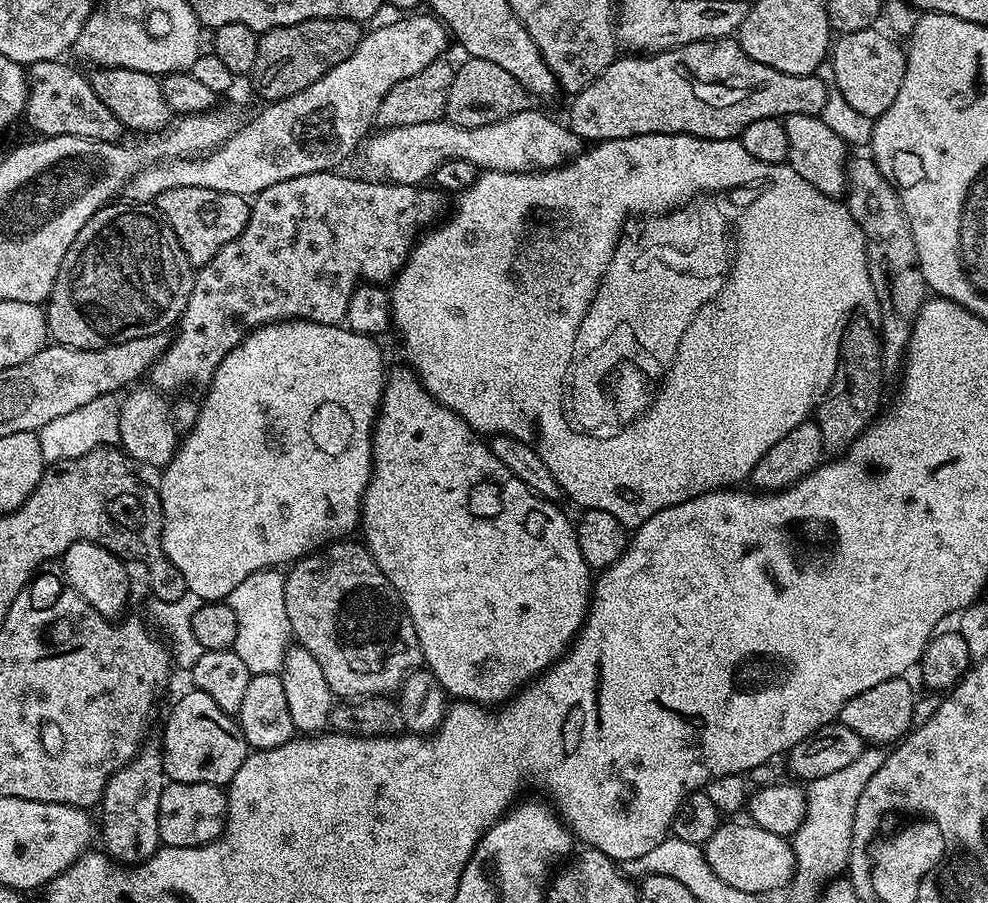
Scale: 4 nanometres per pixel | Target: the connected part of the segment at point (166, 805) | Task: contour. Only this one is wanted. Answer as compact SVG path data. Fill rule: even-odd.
M206 782L165 783L162 799L158 801L158 834L161 845L165 848L197 848L203 844L214 842L224 832L228 821L228 794L221 785Z

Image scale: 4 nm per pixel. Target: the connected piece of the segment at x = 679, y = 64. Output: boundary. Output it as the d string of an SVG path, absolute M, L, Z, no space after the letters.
M735 39L699 40L686 46L670 48L666 52L621 55L613 64L606 66L606 70L602 70L602 74L598 74L598 78L594 78L594 82L590 82L590 86L586 86L581 92L575 93L571 97L572 105L568 108L566 124L567 127L571 128L572 133L580 137L581 141L584 142L617 140L618 138L630 138L642 134L686 134L687 136L697 136L697 138L706 138L707 140L734 140L739 137L741 132L746 130L746 126L750 126L750 122L774 120L785 116L793 116L794 114L819 116L821 110L826 106L828 89L829 85L825 84L819 75L795 76L794 74L782 74L782 70L774 70L770 66L762 66L762 62L754 62L754 58L747 56L742 50L742 46Z

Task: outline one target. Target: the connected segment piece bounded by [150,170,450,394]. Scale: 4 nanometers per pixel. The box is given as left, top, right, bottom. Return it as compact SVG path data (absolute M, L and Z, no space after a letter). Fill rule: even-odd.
M329 170L315 172L314 174L302 174L298 178L278 182L278 186L266 186L266 190L262 190L254 197L248 210L248 221L242 230L242 234L238 234L238 238L234 242L226 242L226 246L222 246L222 250L218 250L218 254L214 254L210 263L201 264L195 269L190 298L186 302L183 314L180 315L178 327L175 329L175 332L177 331L176 336L174 332L168 349L158 358L158 362L154 362L150 371L151 387L164 394L169 394L168 392L180 394L185 391L183 388L207 389L209 382L212 381L212 375L218 370L218 366L222 362L222 358L226 358L226 354L230 354L230 350L234 350L234 346L241 344L249 332L253 332L264 324L275 324L277 320L309 320L319 324L340 324L345 319L348 303L357 285L361 281L374 285L387 285L393 279L394 274L399 273L405 262L408 261L408 255L412 253L421 233L429 226L435 225L450 208L450 204L444 201L446 199L445 193L432 186L373 182L368 178L355 180L352 176L339 176L338 173L339 171Z

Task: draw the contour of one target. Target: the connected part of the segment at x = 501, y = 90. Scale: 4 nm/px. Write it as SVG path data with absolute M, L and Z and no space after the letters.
M471 58L465 61L461 68L457 67L453 71L450 90L446 98L444 114L451 124L467 128L490 126L529 107L530 94L520 85L518 78L514 78L514 74L502 70L502 66L494 66L494 62Z

